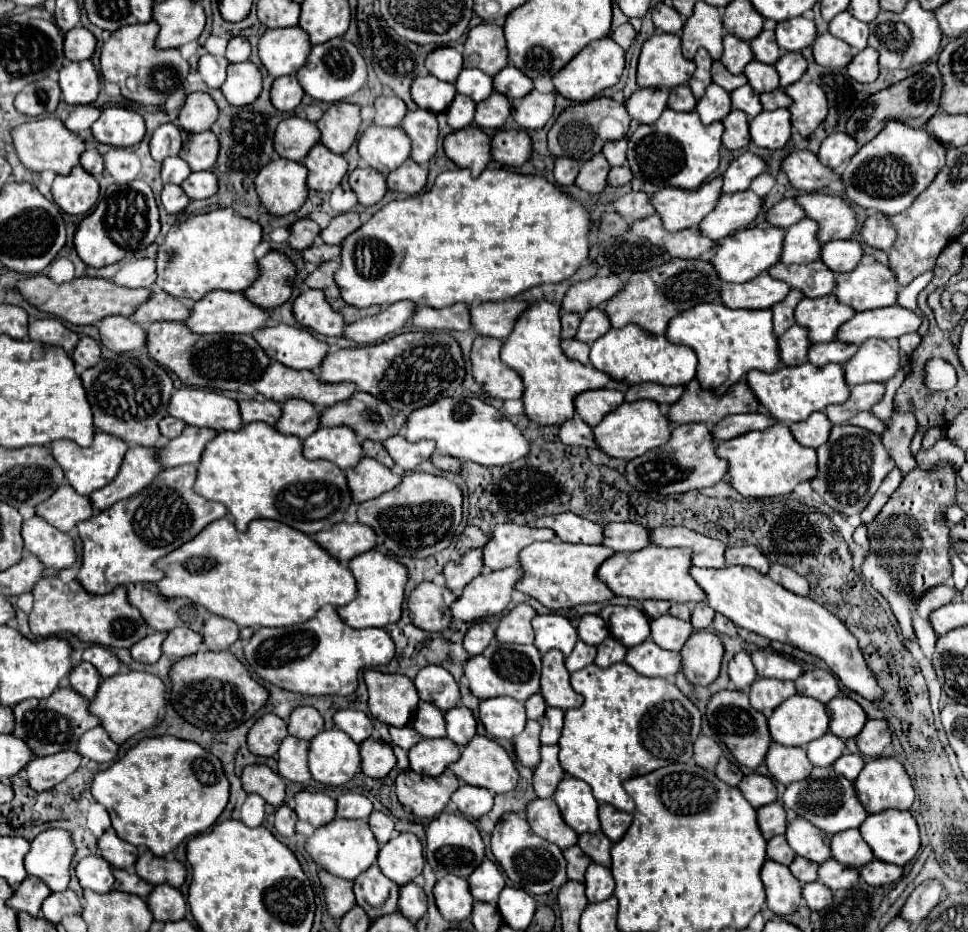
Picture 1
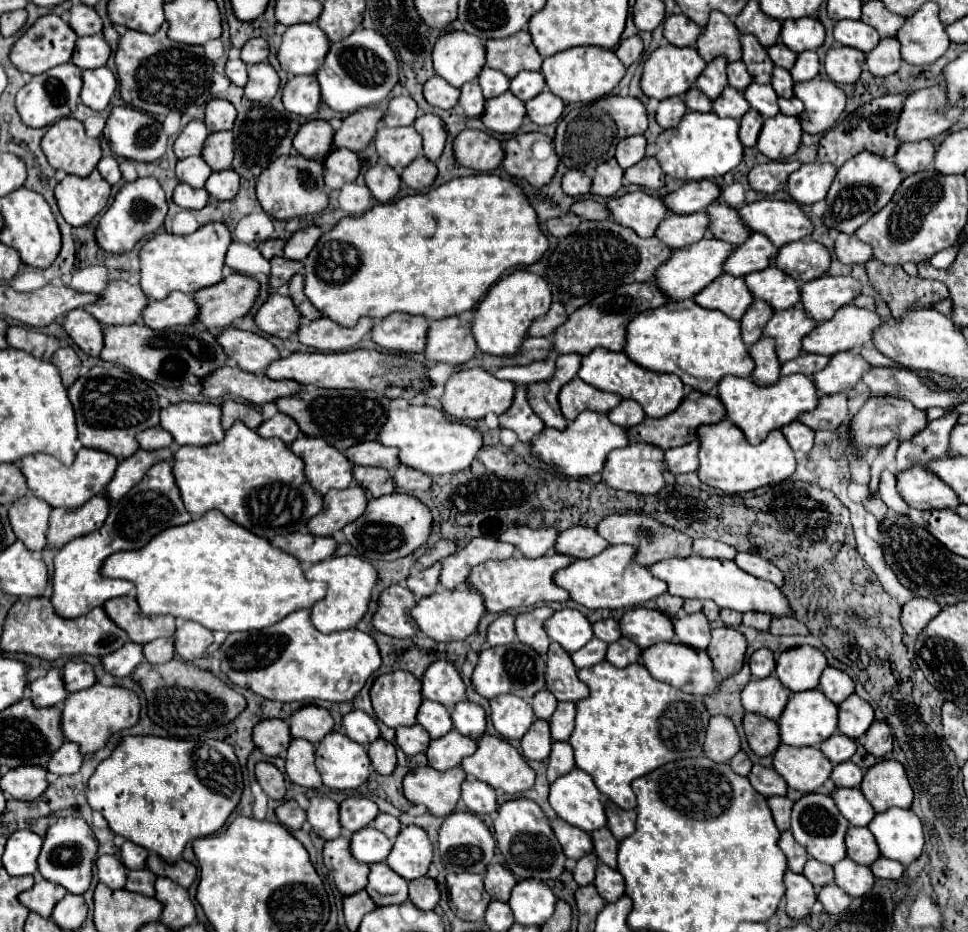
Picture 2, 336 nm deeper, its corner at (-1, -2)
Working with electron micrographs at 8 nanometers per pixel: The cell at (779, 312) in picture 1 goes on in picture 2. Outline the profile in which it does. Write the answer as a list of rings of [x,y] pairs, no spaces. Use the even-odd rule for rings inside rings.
[[[754,301],[748,307],[748,313],[744,313],[744,319],[740,319],[740,333],[746,345],[752,345],[762,337],[762,329],[772,317],[772,313],[774,311],[770,305],[766,305],[766,301]]]

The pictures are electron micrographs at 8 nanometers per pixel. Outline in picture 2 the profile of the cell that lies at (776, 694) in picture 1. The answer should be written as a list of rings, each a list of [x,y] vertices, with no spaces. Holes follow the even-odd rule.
[[[776,675],[752,679],[742,691],[742,707],[746,713],[758,713],[776,721],[782,715],[790,693],[792,691],[784,687]]]

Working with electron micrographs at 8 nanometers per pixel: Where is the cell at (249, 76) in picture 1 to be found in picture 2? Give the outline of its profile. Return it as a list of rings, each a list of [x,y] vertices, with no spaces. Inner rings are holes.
[[[256,63],[248,69],[246,97],[252,101],[270,101],[280,89],[280,77],[270,63]]]

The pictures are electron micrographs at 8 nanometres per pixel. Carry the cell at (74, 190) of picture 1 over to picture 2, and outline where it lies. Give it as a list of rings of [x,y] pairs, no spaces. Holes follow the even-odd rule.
[[[92,171],[88,177],[66,175],[56,185],[56,201],[66,223],[82,227],[106,207],[110,191],[110,183],[98,171]]]

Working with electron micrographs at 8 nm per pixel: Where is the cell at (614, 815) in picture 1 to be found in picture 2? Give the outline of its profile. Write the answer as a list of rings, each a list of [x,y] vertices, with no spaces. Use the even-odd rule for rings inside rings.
[[[604,799],[604,807],[606,807],[606,817],[608,817],[606,827],[612,831],[612,835],[618,841],[630,837],[634,827],[636,827],[636,811],[626,811],[610,799]]]

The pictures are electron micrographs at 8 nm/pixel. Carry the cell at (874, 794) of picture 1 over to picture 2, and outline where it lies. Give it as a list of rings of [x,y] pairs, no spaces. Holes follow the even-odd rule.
[[[882,759],[872,765],[864,775],[860,791],[872,803],[876,813],[882,813],[890,807],[908,809],[914,799],[906,771],[902,763],[894,759]]]

